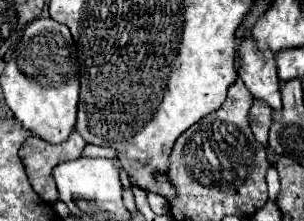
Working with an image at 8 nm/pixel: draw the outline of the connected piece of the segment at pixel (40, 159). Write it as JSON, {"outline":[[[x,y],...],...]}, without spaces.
{"outline":[[[73,130],[71,136],[61,144],[51,144],[37,136],[29,136],[25,140],[25,144],[19,150],[19,156],[23,160],[31,186],[45,202],[55,204],[55,200],[59,198],[57,186],[55,186],[55,180],[51,174],[53,168],[59,162],[79,158],[83,148],[85,148],[85,140],[81,138],[81,134],[77,130]]]}

